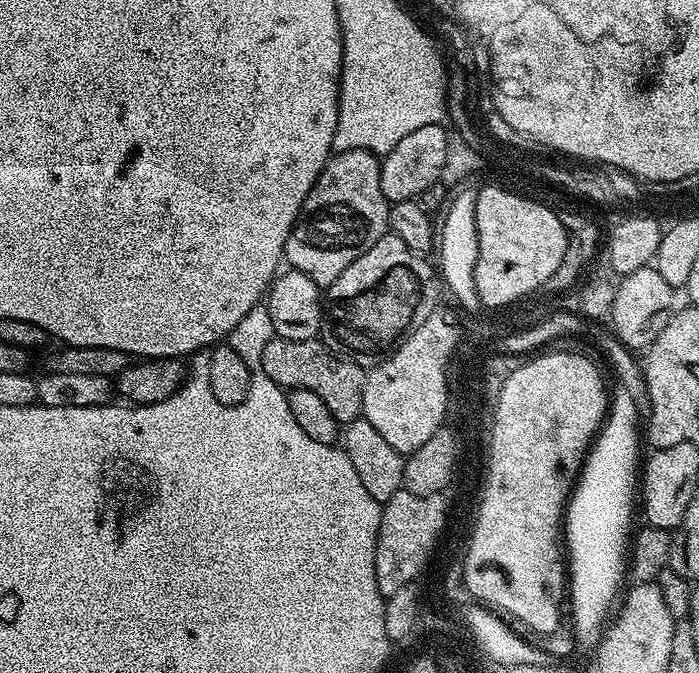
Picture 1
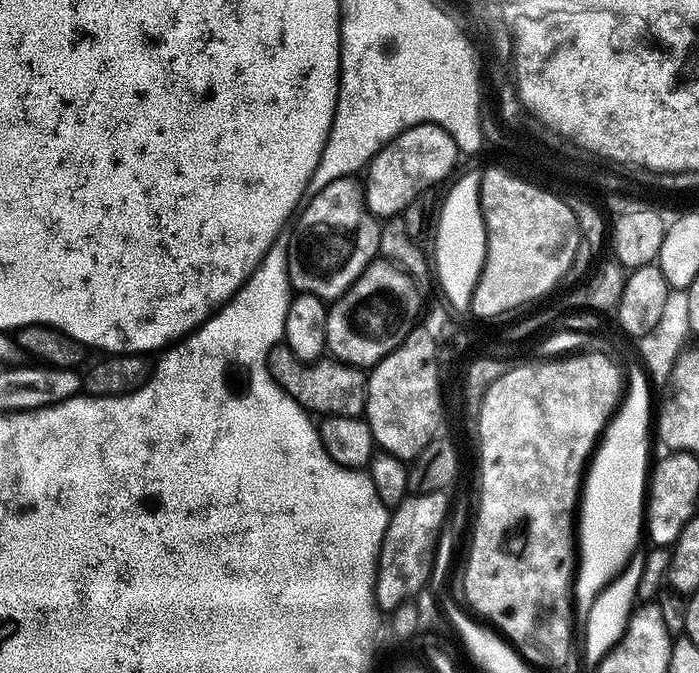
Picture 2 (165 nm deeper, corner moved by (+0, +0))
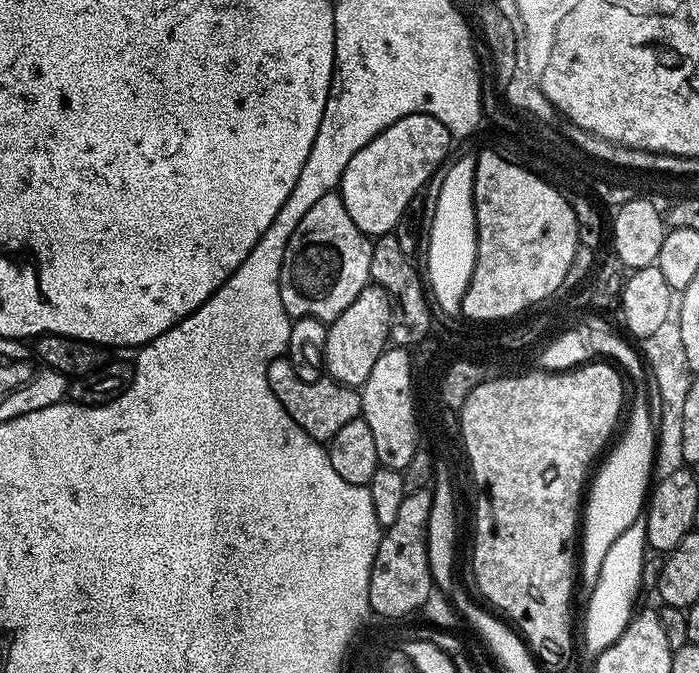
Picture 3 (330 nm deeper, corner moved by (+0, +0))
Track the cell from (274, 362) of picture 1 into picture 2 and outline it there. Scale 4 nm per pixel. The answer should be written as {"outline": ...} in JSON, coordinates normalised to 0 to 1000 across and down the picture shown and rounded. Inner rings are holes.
{"outline":[[[395,511],[383,523],[383,548],[392,568],[421,597],[426,597],[442,614],[466,618],[521,618],[526,590],[526,562],[505,541],[491,541],[479,532],[459,532],[436,538],[412,519],[411,511]]]}

